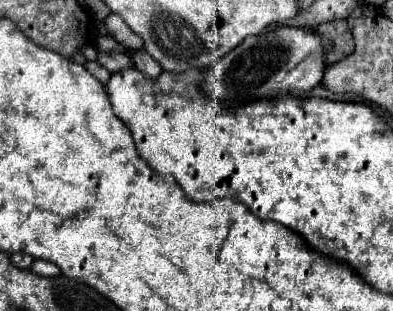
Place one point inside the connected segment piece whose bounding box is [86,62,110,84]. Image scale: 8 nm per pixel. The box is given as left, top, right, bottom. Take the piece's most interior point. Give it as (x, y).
(94, 68)

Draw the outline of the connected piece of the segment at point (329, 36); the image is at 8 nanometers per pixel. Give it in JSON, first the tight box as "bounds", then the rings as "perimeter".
{"bounds":[314,20,354,64],"perimeter":[[[344,20],[328,22],[328,24],[318,26],[314,30],[322,40],[326,64],[338,62],[338,60],[346,58],[350,52],[354,52],[354,40],[352,40],[352,34],[350,34],[348,24]]]}

